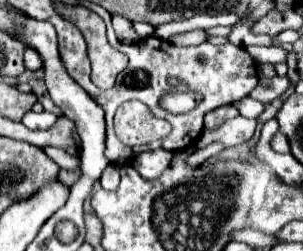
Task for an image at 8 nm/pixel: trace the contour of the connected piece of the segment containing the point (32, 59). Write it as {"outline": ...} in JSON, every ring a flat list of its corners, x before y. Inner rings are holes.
{"outline":[[26,47,23,61,26,69,30,71,35,71,42,67,40,55,32,48]]}

